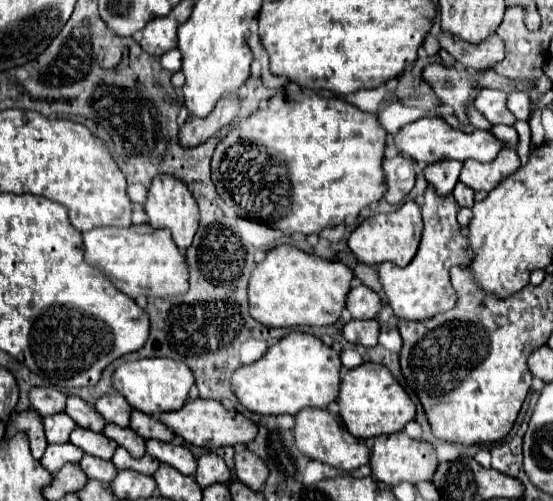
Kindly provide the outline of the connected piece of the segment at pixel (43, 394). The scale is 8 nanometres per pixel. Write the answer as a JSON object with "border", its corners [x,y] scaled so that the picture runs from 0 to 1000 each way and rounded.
{"border":[[[65,772],[54,780],[54,812],[65,816],[76,832],[116,820],[119,788],[98,772]]]}

